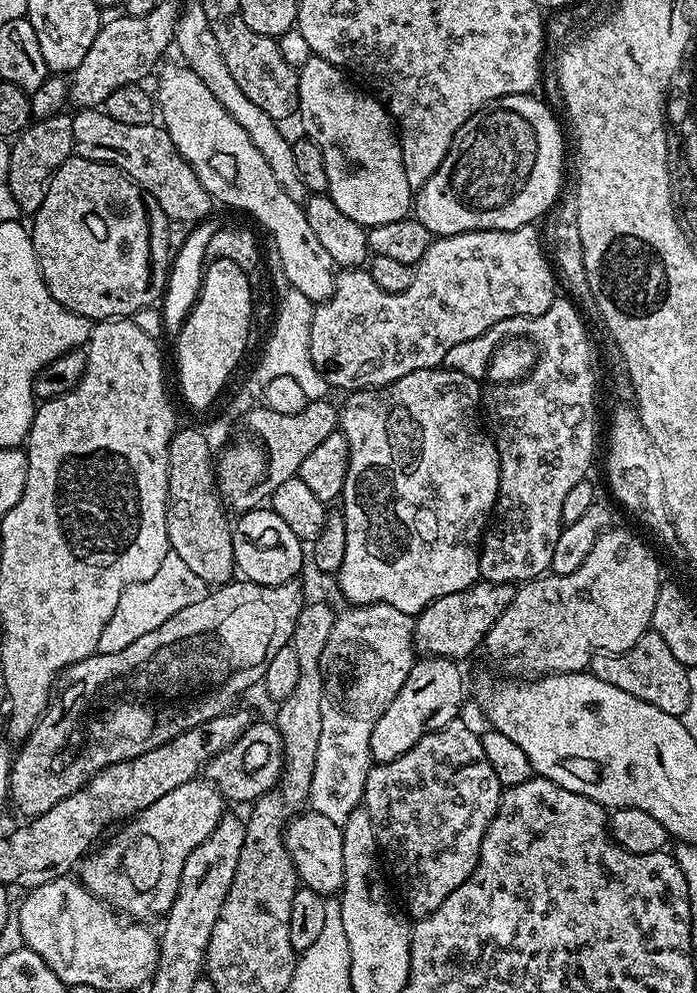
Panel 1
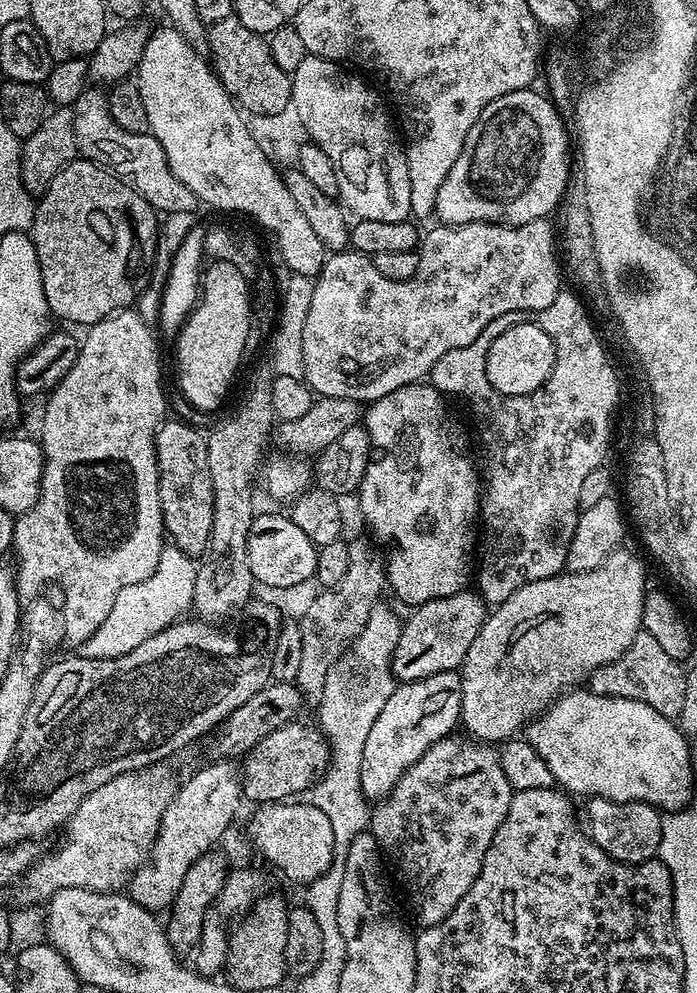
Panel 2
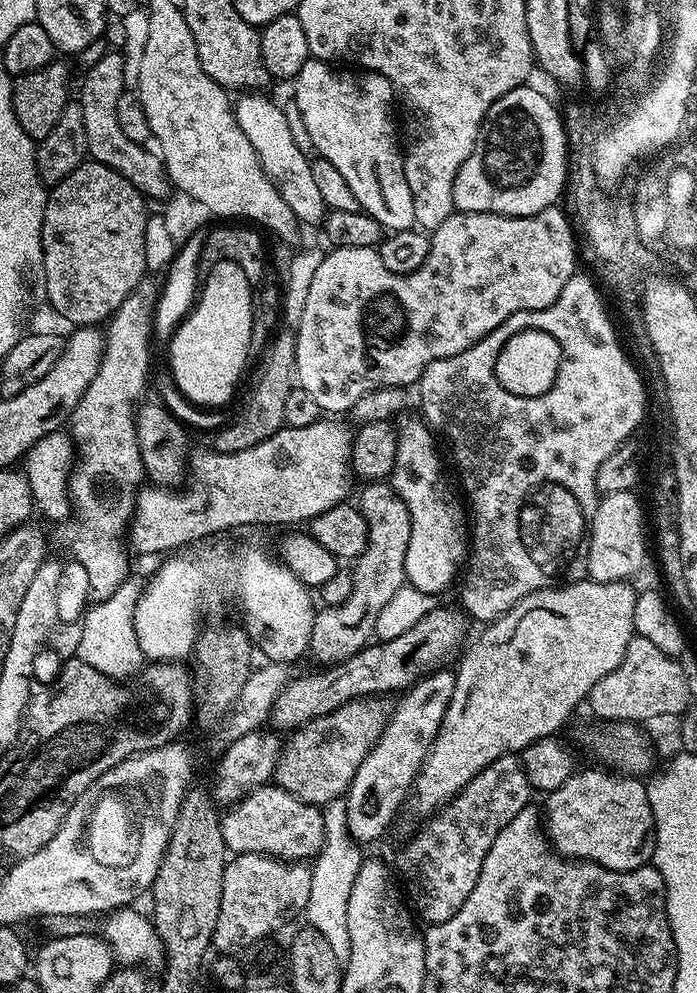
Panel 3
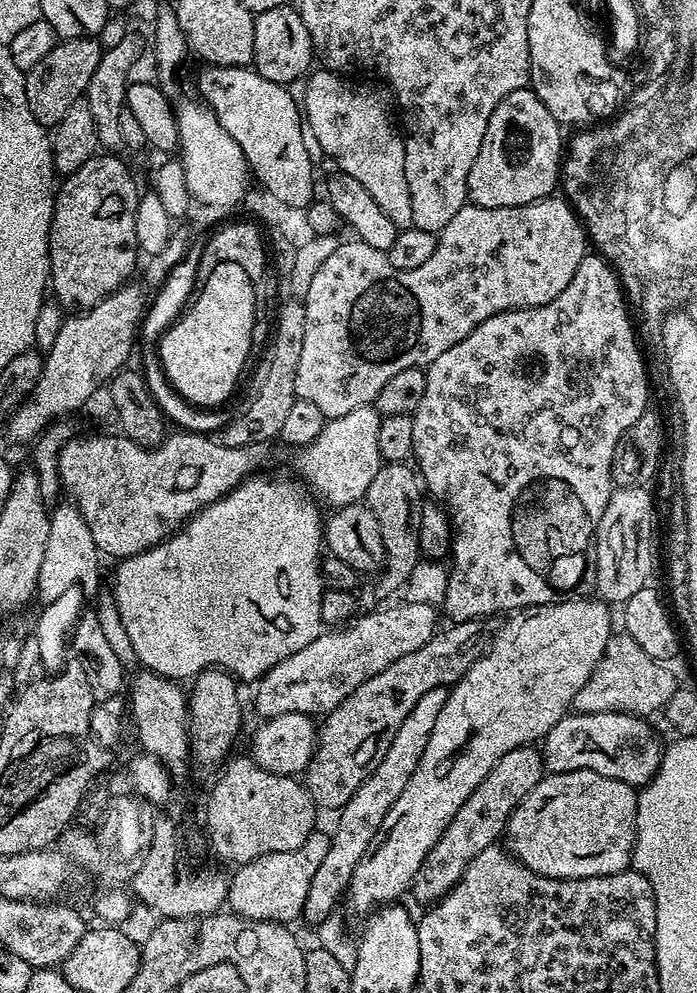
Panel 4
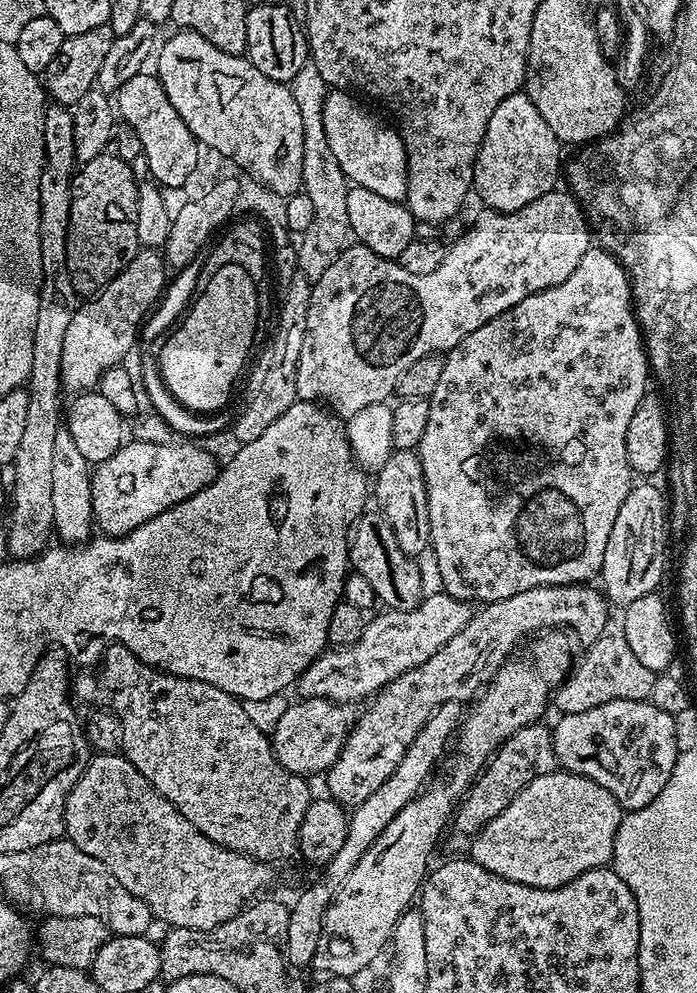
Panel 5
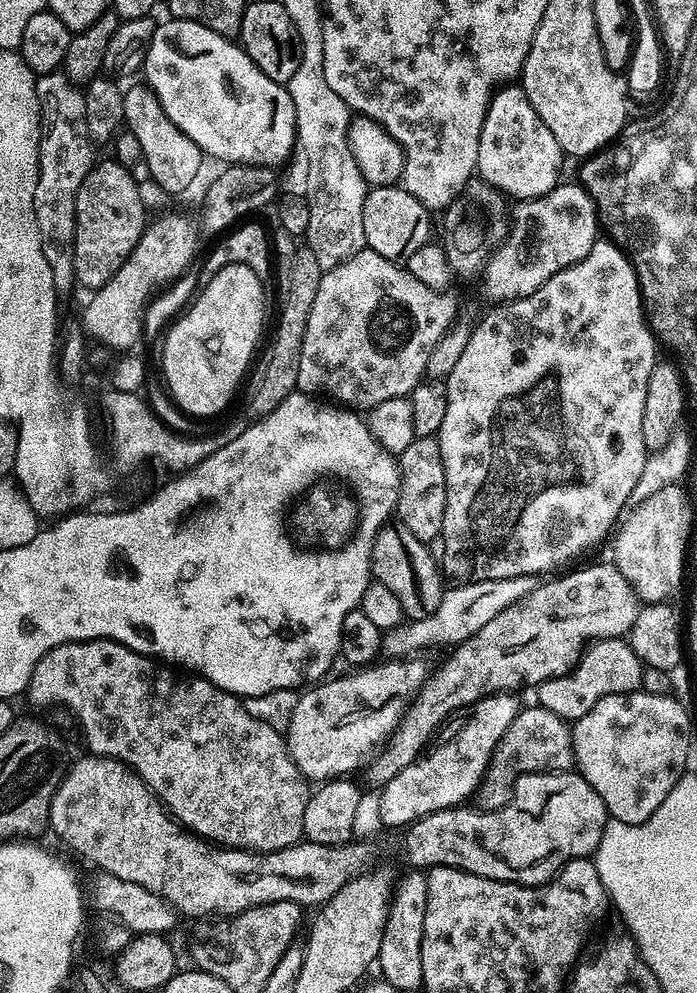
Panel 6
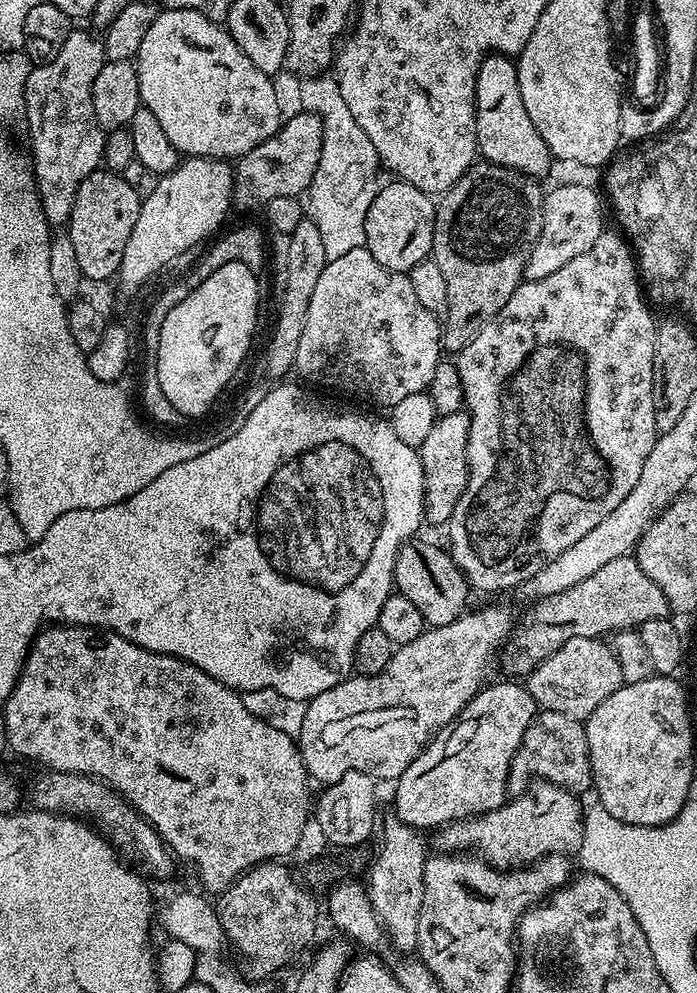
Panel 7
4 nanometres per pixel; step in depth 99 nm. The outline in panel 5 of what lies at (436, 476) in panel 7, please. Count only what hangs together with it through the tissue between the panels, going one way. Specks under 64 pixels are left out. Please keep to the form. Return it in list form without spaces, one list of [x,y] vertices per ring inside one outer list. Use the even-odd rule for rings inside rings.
[[[393,451],[392,457],[375,473],[374,500],[380,503],[379,511],[390,522],[398,546],[402,546],[406,555],[418,557],[430,545],[430,514],[422,462],[415,451]]]

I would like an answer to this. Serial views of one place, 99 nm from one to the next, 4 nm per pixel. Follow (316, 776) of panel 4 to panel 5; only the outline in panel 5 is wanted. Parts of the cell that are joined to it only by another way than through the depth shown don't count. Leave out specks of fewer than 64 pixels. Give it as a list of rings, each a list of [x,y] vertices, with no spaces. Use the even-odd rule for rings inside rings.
[[[547,584],[538,586],[534,590],[522,590],[522,594],[514,594],[510,598],[502,598],[498,602],[483,605],[470,618],[470,622],[465,628],[458,630],[458,634],[454,634],[454,638],[450,638],[450,642],[446,642],[446,646],[442,646],[442,650],[438,650],[438,654],[430,654],[430,658],[426,658],[426,662],[422,662],[422,666],[406,670],[404,674],[391,680],[367,701],[368,709],[357,715],[356,723],[352,725],[338,758],[328,768],[326,773],[327,795],[343,804],[348,810],[357,808],[362,802],[366,802],[366,798],[370,798],[370,794],[374,794],[374,790],[378,790],[378,786],[382,786],[382,782],[386,782],[390,778],[390,774],[394,772],[398,762],[402,762],[402,754],[406,754],[410,742],[414,742],[414,738],[418,736],[418,730],[422,730],[422,726],[434,714],[436,707],[451,700],[471,701],[496,675],[505,660],[515,653],[512,651],[515,650],[519,640],[527,641],[533,634],[539,634],[545,630],[571,630],[575,639],[579,643],[581,640],[581,645],[587,646],[595,642],[599,636],[605,635],[607,628],[604,627],[608,624],[610,604],[599,587],[592,587],[596,586]]]

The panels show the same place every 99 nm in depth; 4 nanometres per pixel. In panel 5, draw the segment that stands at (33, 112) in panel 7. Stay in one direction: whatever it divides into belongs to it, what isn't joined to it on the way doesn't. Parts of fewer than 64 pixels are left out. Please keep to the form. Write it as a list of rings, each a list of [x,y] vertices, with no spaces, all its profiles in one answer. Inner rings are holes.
[[[49,103],[44,110],[44,169],[40,179],[40,249],[42,250],[42,274],[38,294],[38,322],[34,322],[34,358],[26,381],[28,405],[26,427],[22,429],[22,442],[10,465],[12,471],[12,505],[8,508],[7,555],[27,558],[49,547],[53,539],[53,447],[54,434],[62,423],[62,385],[60,382],[60,358],[62,341],[66,338],[66,326],[74,318],[78,307],[78,293],[68,273],[66,242],[72,178],[78,161],[74,154],[74,122],[72,113],[65,105]]]

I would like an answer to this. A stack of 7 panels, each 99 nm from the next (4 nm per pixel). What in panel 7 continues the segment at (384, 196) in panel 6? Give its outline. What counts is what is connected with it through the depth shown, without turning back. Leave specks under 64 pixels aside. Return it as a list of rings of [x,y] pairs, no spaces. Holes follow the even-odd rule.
[[[393,179],[393,184],[388,184],[380,193],[372,196],[369,209],[365,218],[365,242],[368,252],[386,266],[391,272],[403,272],[405,274],[418,262],[429,259],[432,254],[434,242],[434,226],[436,225],[436,204],[429,193],[418,190],[413,184],[407,184],[404,180]]]

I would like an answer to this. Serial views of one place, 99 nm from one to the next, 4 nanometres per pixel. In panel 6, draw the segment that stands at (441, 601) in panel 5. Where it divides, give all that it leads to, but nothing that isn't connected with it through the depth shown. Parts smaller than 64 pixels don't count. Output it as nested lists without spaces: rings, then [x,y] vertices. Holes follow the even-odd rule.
[[[519,576],[502,580],[474,580],[471,584],[457,583],[444,593],[442,602],[434,614],[421,620],[405,622],[398,628],[391,629],[385,635],[382,645],[385,653],[392,658],[412,658],[424,654],[427,648],[440,648],[443,644],[457,646],[464,640],[469,640],[490,618],[502,614],[508,606],[514,606],[522,598],[526,598],[538,585],[535,576]]]

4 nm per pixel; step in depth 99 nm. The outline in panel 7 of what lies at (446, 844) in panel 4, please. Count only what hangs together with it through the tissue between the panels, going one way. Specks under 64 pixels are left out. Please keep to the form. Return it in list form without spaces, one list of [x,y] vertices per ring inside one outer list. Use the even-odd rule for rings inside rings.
[[[537,711],[536,716],[526,726],[526,734],[520,743],[518,764],[524,768],[540,768],[539,779],[546,784],[557,784],[568,792],[583,794],[593,787],[590,766],[590,746],[586,742],[583,723],[566,714]]]

